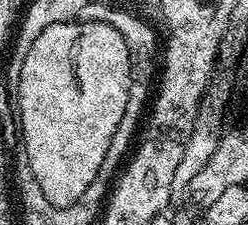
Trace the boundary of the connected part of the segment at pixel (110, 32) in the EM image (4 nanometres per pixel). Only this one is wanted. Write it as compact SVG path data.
M72 21L52 24L36 36L28 56L24 56L24 68L20 68L20 104L16 108L20 119L21 149L28 156L32 176L44 192L44 200L53 206L75 206L88 192L88 184L102 173L102 165L108 156L108 144L120 128L120 120L128 108L130 95L130 53L124 36L103 22Z

